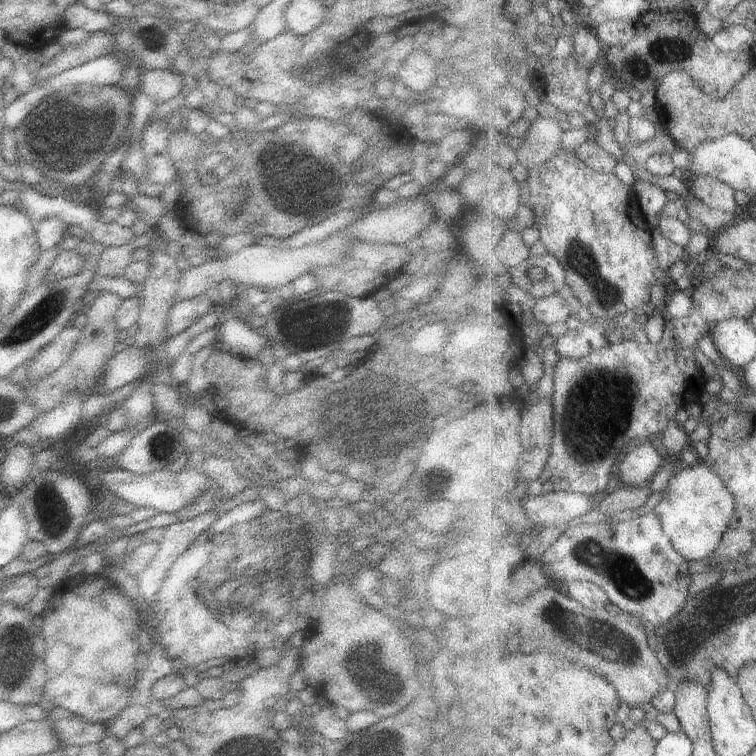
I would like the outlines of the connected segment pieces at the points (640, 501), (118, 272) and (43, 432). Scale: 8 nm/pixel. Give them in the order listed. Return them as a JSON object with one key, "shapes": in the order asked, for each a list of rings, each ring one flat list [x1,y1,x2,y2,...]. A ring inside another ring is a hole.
{"shapes":[[[621,485,598,503,596,508,605,514,607,518,610,518,621,510,631,509,635,511,639,506,643,506,647,502,649,496,651,496,649,485]],[[145,236,133,238,131,244,127,243,120,247,106,246,96,262,95,272,102,277,121,277,125,267,131,262,134,249,145,245]],[[73,389,66,397,57,403,49,414,39,414,31,421,29,428,39,438,63,437,69,430,78,428,77,422,81,415,82,406,86,402,79,391]]]}

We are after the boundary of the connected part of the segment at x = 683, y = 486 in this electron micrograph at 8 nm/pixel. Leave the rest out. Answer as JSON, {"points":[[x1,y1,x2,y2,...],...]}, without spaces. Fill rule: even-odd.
{"points":[[698,461,689,466,679,465,653,512,662,521,663,530,674,547,688,561,705,561,722,543,723,537,730,529,735,509,735,496,731,494,722,477,709,468,707,463]]}

